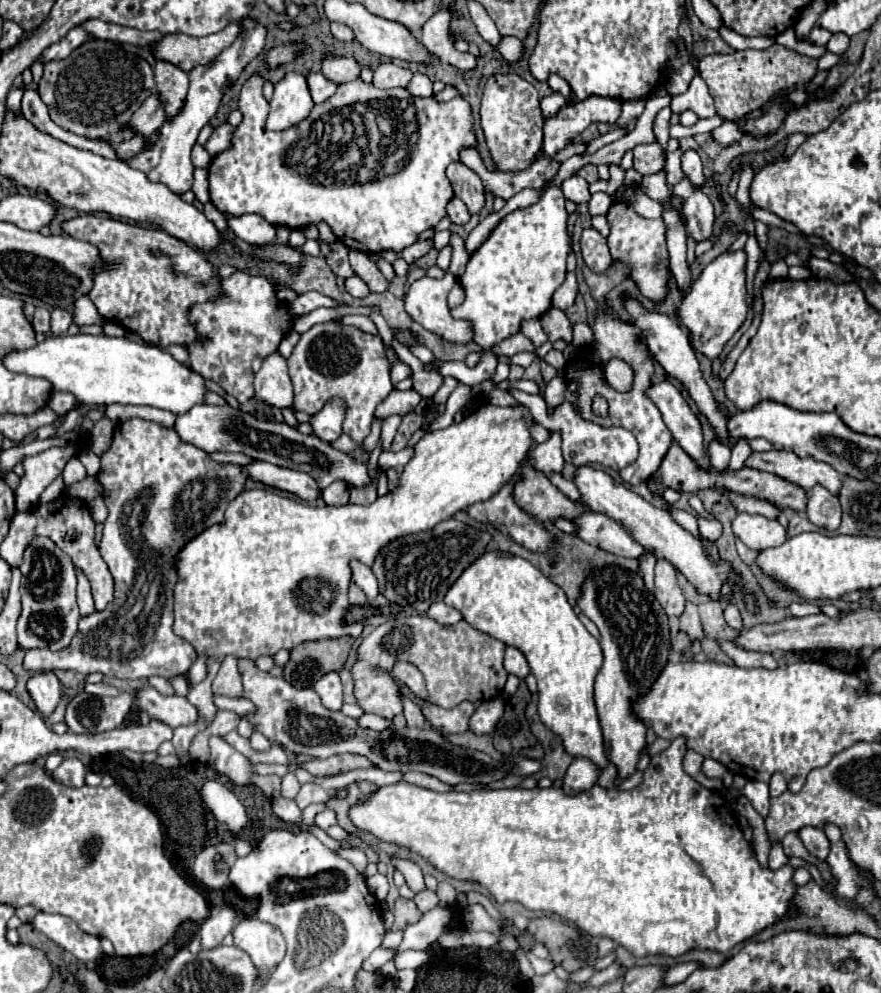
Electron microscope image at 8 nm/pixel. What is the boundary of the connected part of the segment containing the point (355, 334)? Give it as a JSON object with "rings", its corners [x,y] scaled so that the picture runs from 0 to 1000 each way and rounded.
{"rings":[[[384,323],[361,325],[341,337],[341,343],[327,362],[327,376],[334,388],[334,412],[356,418],[370,404],[377,404],[379,400],[388,402],[393,408],[390,436],[404,446],[415,442],[429,406],[445,394],[443,366],[434,341]]]}

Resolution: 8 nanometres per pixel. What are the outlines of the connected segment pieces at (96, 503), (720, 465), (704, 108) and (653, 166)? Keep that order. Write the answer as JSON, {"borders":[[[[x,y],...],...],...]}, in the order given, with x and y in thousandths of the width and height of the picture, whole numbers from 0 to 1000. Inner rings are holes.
{"borders":[[[[116,503],[102,505],[102,507],[100,507],[100,513],[102,513],[102,519],[104,519],[104,523],[107,523],[109,527],[118,527],[118,523],[123,521],[123,513],[120,513],[120,509],[118,509]]],[[[808,444],[806,450],[804,450],[804,458],[806,458],[806,466],[813,474],[824,474],[826,472],[826,464],[829,464],[829,450],[815,446],[815,444]]],[[[790,76],[779,94],[763,98],[760,110],[765,114],[774,114],[774,112],[783,110],[792,118],[808,118],[813,114],[810,112],[810,102],[804,94],[804,87],[799,83],[795,76]]],[[[738,144],[738,146],[724,146],[720,150],[720,170],[729,176],[747,174],[747,170],[754,168],[754,154],[751,146]]]]}

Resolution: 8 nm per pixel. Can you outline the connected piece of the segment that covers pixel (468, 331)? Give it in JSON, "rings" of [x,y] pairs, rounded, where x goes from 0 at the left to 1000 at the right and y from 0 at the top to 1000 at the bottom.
{"rings":[[[509,273],[502,281],[488,281],[488,279],[481,279],[472,285],[465,287],[463,291],[463,297],[461,297],[461,315],[472,323],[477,325],[481,331],[486,331],[488,335],[511,343],[511,345],[520,345],[520,347],[527,347],[527,345],[533,345],[536,339],[538,339],[538,333],[536,333],[536,327],[533,323],[527,323],[527,321],[515,321],[511,319],[511,311],[506,307],[506,299],[509,299],[509,293],[515,289],[518,285],[518,279]]]}

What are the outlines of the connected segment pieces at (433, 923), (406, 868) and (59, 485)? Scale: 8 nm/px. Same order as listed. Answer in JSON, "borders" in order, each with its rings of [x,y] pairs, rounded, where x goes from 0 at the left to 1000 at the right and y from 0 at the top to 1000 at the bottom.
{"borders":[[[[495,911],[493,915],[484,917],[474,930],[461,934],[452,958],[463,958],[463,956],[479,958],[490,954],[499,944],[499,940],[506,938],[511,927],[513,927],[513,917],[506,911]]],[[[445,863],[445,873],[452,875],[459,883],[461,883],[461,889],[465,895],[470,895],[472,899],[474,897],[481,897],[481,883],[479,883],[479,875],[470,869],[470,867],[463,867],[463,865],[452,865],[452,863]]],[[[66,480],[66,482],[64,482],[59,488],[54,488],[52,494],[45,498],[43,509],[45,509],[45,507],[52,507],[52,505],[61,505],[61,501],[70,498],[70,494],[73,494],[73,484],[70,484],[70,480]]]]}

